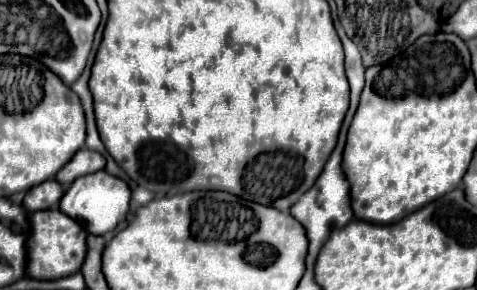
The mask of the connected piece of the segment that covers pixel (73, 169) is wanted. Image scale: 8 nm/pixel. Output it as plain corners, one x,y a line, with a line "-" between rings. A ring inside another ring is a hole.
80,148
76,152
76,156
56,174
56,180
62,186
72,184
72,180
76,180
78,176
86,176
88,172
98,172
106,166
106,160
100,152
90,150
90,148

